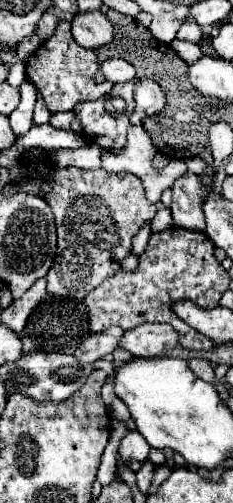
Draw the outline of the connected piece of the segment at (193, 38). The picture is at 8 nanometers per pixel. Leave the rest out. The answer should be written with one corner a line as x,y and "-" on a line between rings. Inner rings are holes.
187,17
187,19
183,21
183,25
179,27
179,33
177,33
177,37
175,37
175,39
191,41
191,43
199,43
199,41
201,41
201,37
203,37
203,33
201,33
199,25
197,25
191,17

